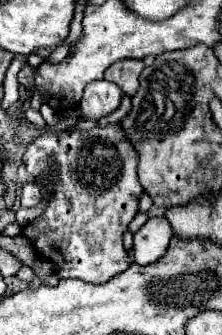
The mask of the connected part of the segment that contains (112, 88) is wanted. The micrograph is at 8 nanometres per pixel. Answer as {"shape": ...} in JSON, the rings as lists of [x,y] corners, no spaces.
{"shape":[[[109,80],[91,82],[85,88],[83,98],[79,102],[81,116],[87,120],[99,120],[119,108],[121,96],[123,96],[121,88],[117,84],[111,84]]]}

